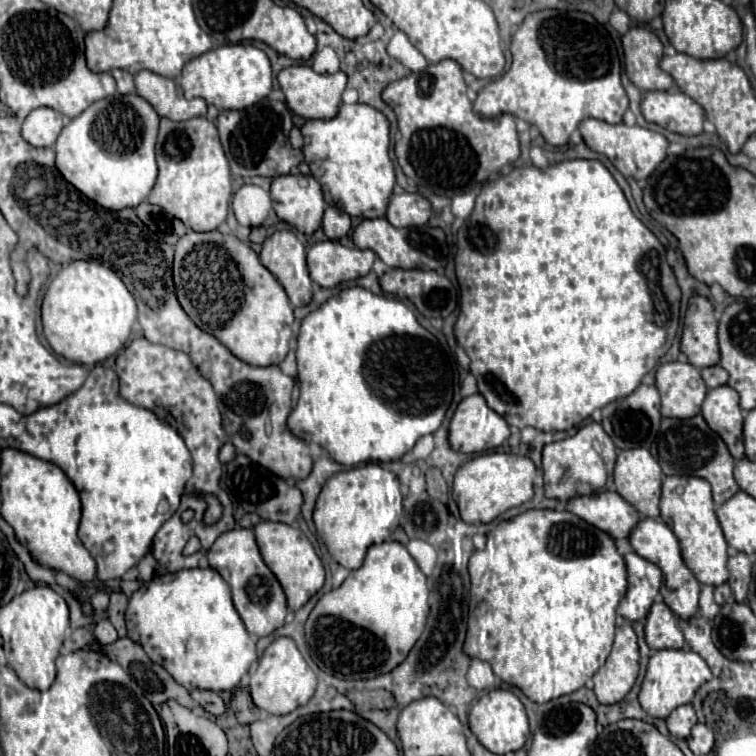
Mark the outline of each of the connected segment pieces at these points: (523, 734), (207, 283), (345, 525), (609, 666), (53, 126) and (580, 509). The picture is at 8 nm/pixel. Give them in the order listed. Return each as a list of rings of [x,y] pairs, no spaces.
[[[493,690],[483,694],[473,708],[469,710],[469,728],[477,736],[477,740],[493,754],[507,754],[507,752],[517,752],[525,746],[527,736],[529,736],[529,724],[527,724],[527,714],[521,704],[521,700],[509,692],[509,690]]]
[[[189,230],[185,234],[185,238],[181,238],[181,242],[175,244],[175,262],[173,262],[173,282],[175,282],[175,294],[177,294],[177,300],[181,304],[181,308],[185,310],[185,314],[195,322],[197,328],[201,328],[203,332],[215,336],[225,348],[229,348],[229,352],[233,356],[237,356],[239,360],[251,364],[251,366],[277,366],[283,362],[283,358],[287,356],[289,352],[289,340],[291,340],[291,324],[293,324],[293,308],[289,306],[289,298],[285,294],[285,290],[281,288],[281,284],[273,278],[273,274],[259,262],[259,256],[253,252],[253,248],[241,240],[237,240],[233,234],[219,234],[217,230],[213,232],[193,232]]]
[[[365,464],[343,470],[327,480],[317,498],[313,522],[329,554],[347,570],[357,570],[363,564],[367,548],[389,540],[399,526],[403,512],[401,500],[397,476],[379,464]]]
[[[631,624],[617,628],[607,662],[593,676],[593,690],[601,704],[621,702],[639,674],[639,648]]]
[[[35,108],[23,122],[23,138],[31,146],[53,146],[63,128],[63,116],[53,108]]]
[[[597,492],[573,498],[567,502],[567,510],[591,526],[607,532],[613,540],[629,538],[641,520],[639,512],[617,492]]]

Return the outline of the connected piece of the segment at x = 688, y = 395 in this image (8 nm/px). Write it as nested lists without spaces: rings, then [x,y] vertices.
[[[667,362],[655,372],[661,394],[661,414],[667,418],[693,418],[701,412],[707,386],[699,370],[689,362]]]

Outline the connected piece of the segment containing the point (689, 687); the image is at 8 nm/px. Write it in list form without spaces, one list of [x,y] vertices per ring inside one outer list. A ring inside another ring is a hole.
[[[657,650],[649,658],[647,674],[639,692],[639,704],[653,718],[667,718],[675,708],[689,704],[697,688],[707,680],[711,680],[711,670],[693,650]]]

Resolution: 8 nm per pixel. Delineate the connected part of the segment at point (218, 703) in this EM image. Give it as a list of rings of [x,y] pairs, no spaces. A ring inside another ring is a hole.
[[[193,690],[191,692],[193,700],[203,706],[205,712],[213,714],[213,716],[221,716],[225,712],[225,704],[221,700],[221,696],[217,692],[205,692],[205,690]]]

